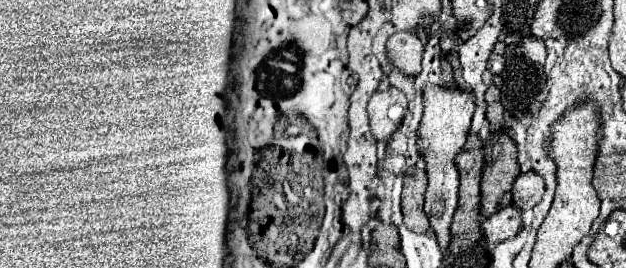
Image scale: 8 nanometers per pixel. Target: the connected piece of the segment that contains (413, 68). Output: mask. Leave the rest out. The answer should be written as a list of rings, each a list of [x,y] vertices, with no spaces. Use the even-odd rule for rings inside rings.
[[[395,33],[387,41],[387,55],[391,63],[407,77],[415,77],[421,73],[421,57],[423,43],[413,33]]]

